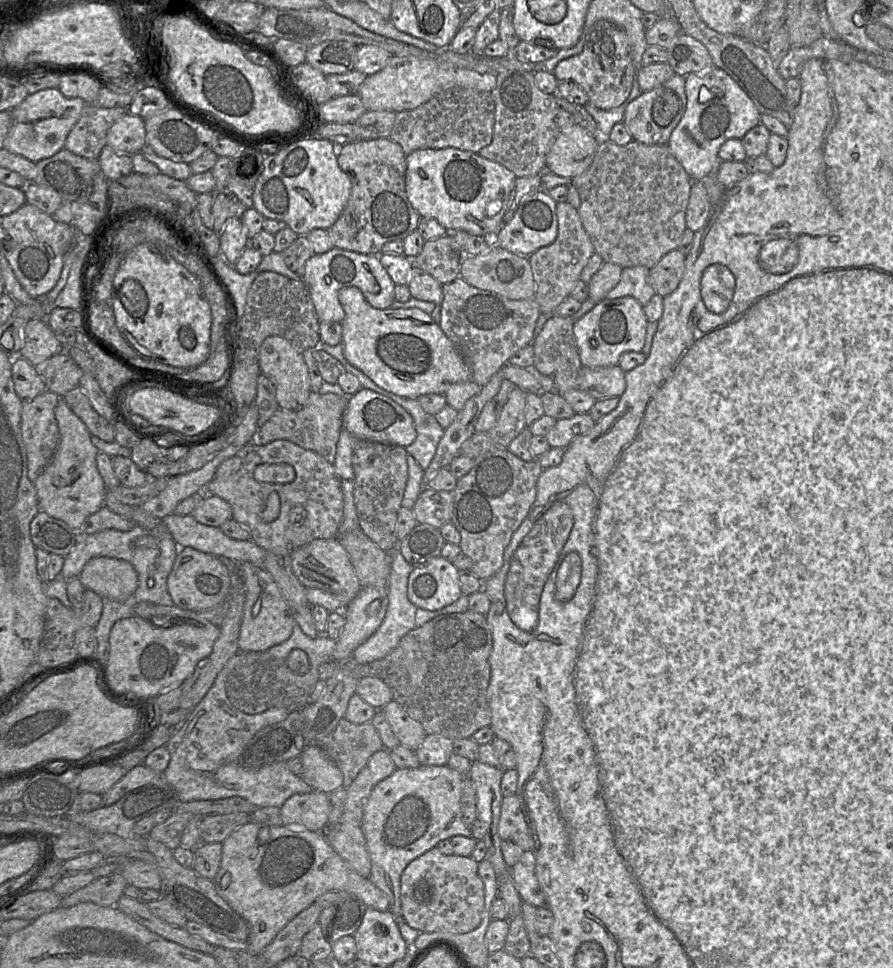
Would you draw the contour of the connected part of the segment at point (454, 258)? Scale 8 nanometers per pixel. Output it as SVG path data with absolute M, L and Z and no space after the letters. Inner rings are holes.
M450 234L425 241L421 252L414 258L414 265L445 285L460 276L462 255Z

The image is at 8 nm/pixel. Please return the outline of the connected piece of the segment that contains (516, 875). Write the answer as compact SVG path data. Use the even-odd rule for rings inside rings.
M523 851L518 862L511 867L511 878L523 902L535 907L545 906L545 896L536 873L533 851Z

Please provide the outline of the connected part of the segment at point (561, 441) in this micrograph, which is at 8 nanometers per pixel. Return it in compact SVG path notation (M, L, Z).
M574 413L570 418L556 420L545 437L551 447L566 448L574 438L588 433L594 423L589 413Z

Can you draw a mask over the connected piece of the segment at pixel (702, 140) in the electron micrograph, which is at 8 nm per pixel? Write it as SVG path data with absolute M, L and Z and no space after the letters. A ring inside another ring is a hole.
M714 65L706 70L686 75L685 92L687 96L686 110L679 124L671 133L667 146L690 178L693 181L700 181L714 173L719 163L718 152L722 144L729 139L742 139L750 129L760 124L761 113L740 85L724 70Z

